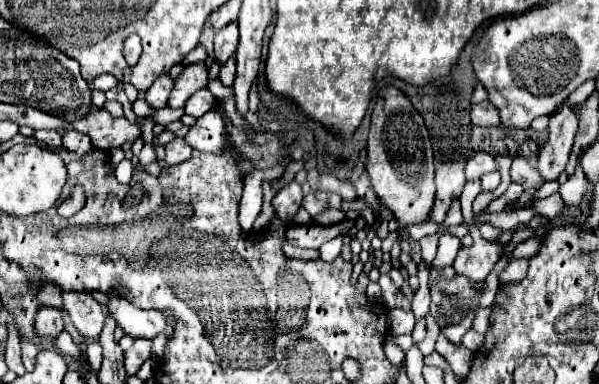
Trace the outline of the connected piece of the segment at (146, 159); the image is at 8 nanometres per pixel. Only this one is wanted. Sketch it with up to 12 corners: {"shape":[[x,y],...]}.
{"shape":[[153,141],[144,145],[138,156],[140,164],[157,163],[164,161],[157,157]]}

